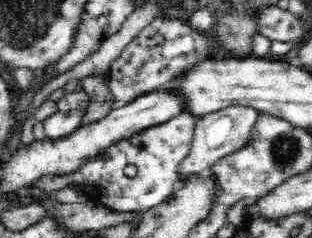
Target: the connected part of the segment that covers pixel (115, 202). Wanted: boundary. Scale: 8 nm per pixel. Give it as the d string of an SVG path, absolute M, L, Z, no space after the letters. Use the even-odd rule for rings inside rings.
M193 115L170 118L162 124L150 126L150 128L141 129L130 138L118 141L112 144L109 149L101 152L101 155L95 156L88 160L78 171L66 176L43 176L42 179L31 184L29 191L39 190L39 192L52 192L62 186L76 186L87 193L94 201L105 204L115 211L137 213L138 211L152 208L161 202L164 202L174 191L178 190L184 182L181 174L180 163L188 156L191 144L195 135L196 118ZM126 166L136 166L138 173L134 178L124 174Z

